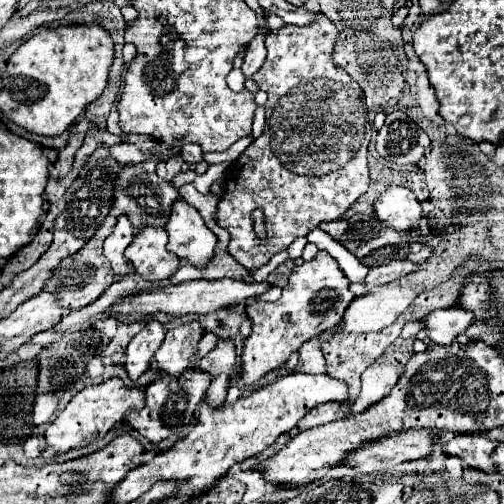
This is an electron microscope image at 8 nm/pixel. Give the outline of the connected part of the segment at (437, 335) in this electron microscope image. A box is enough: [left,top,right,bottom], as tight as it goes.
[423,307,475,345]

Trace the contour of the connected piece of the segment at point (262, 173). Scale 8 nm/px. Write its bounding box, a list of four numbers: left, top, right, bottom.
[217,15,373,273]

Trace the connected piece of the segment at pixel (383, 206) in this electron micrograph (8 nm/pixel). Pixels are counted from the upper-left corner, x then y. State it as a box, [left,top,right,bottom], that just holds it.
[375,185,423,231]

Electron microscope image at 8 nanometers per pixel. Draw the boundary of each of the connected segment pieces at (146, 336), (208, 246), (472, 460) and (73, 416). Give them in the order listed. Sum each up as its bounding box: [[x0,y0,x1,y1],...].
[[127,319,165,381],[165,199,217,269],[443,433,495,473],[45,379,145,455]]

